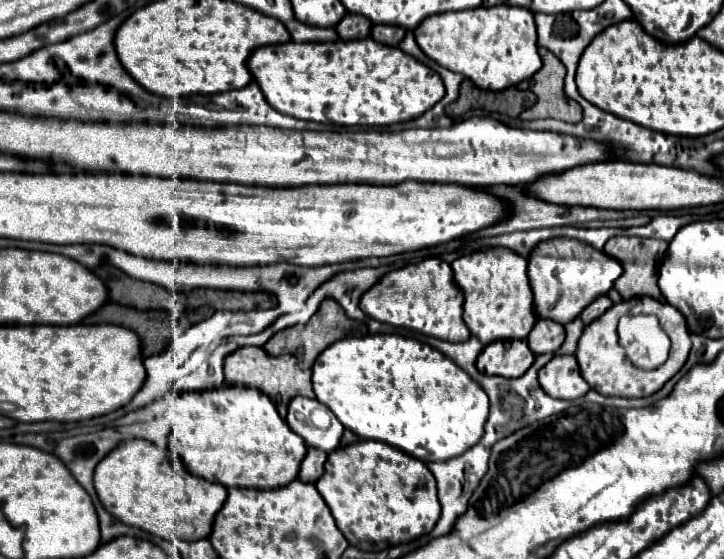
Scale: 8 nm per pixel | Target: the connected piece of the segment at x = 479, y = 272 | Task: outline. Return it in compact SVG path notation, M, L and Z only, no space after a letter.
M482 247L474 253L458 257L452 263L456 281L464 291L464 321L472 331L472 335L476 335L482 345L502 341L502 339L526 339L528 333L532 331L538 317L534 313L534 299L526 275L526 265L528 261L522 255L512 253L512 249L508 247Z

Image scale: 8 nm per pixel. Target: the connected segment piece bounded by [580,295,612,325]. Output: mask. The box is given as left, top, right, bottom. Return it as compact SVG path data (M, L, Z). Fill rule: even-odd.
M600 295L594 303L590 303L590 305L582 311L580 319L584 321L584 325L588 325L588 323L592 323L596 317L600 317L606 309L610 309L610 305L612 305L612 301L608 299L608 295Z

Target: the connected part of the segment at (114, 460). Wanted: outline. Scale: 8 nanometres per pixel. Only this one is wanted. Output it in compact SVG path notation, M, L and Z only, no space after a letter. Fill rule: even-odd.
M128 439L128 441L120 443L120 447L114 447L96 467L94 487L108 513L118 517L126 525L140 527L140 529L144 529L152 535L164 537L168 541L174 541L174 539L198 541L198 539L208 537L212 531L214 515L222 509L222 505L228 497L228 489L224 485L206 481L202 477L194 477L186 471L186 467L184 467L184 471L178 471L174 461L168 459L168 455L160 447L156 447L154 443L150 443L146 439Z

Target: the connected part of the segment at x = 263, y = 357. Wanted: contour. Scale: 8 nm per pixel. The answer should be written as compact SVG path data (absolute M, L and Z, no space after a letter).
M240 347L234 353L230 353L224 359L224 375L226 375L226 383L256 387L262 393L266 393L272 401L276 401L280 407L288 405L288 401L296 395L314 397L310 371L302 371L300 367L292 367L292 361L288 355L274 357L274 355L268 355L262 347Z

